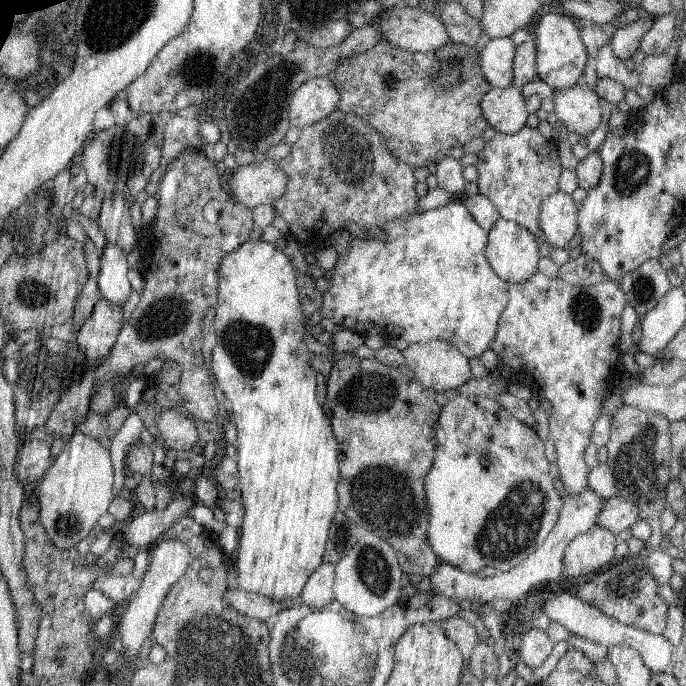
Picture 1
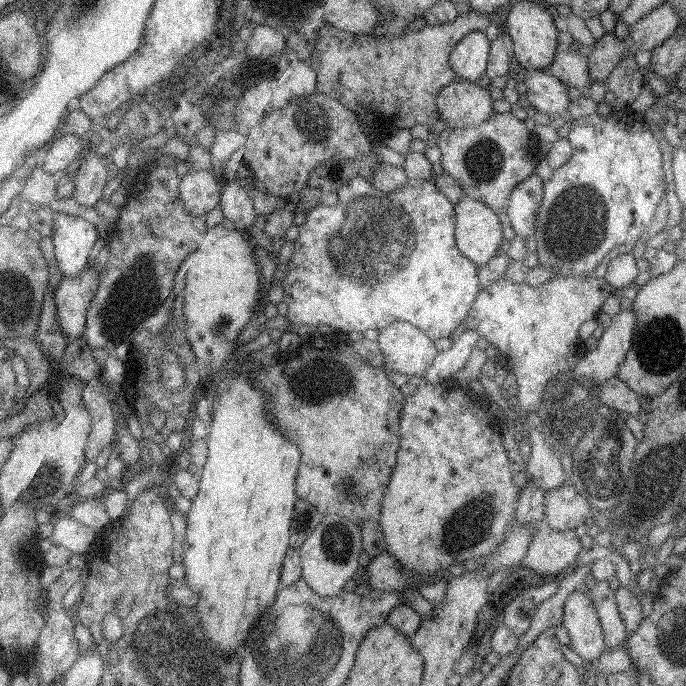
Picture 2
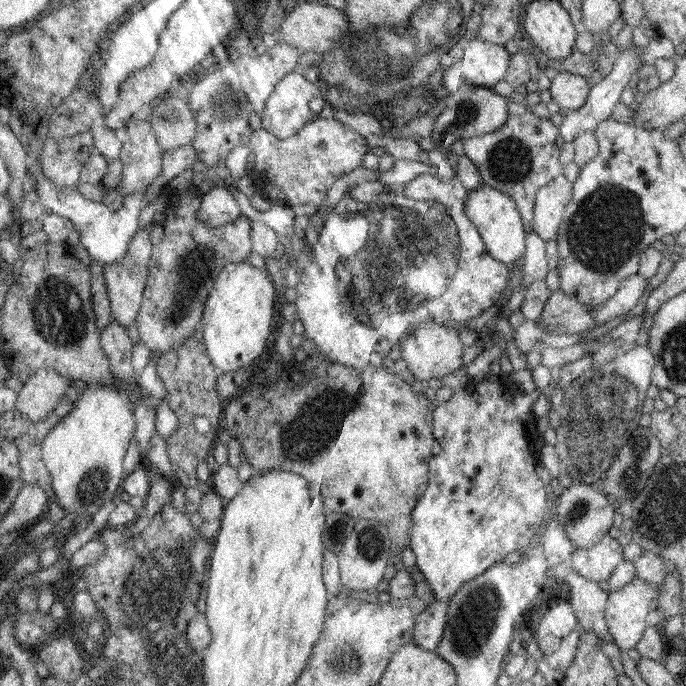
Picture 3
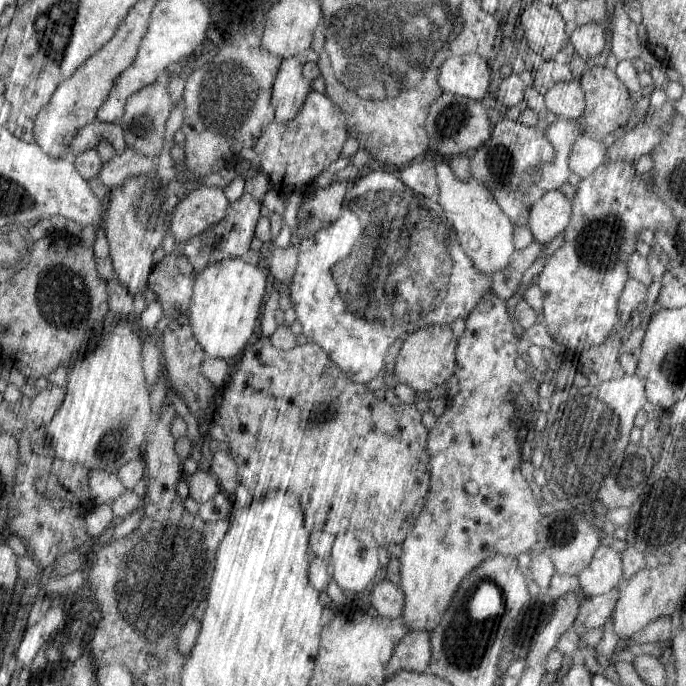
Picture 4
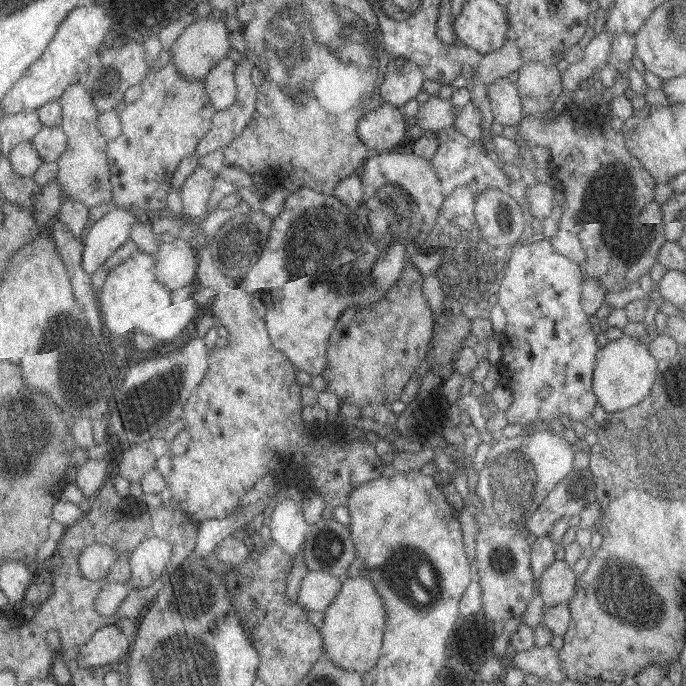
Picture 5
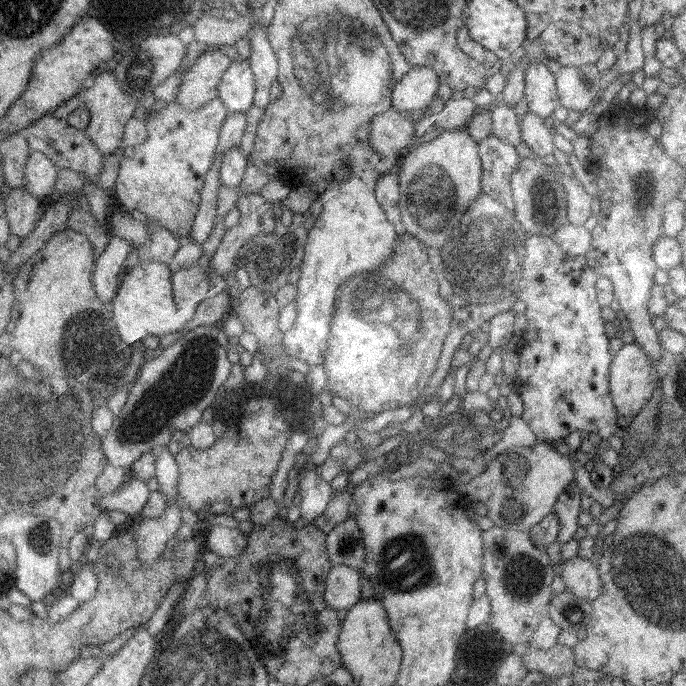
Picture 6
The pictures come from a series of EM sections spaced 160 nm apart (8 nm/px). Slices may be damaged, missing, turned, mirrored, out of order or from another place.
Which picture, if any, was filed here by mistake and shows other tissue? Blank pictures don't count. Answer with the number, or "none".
none

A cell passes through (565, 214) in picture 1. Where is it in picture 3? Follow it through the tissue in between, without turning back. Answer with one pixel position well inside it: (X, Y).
(551, 200)

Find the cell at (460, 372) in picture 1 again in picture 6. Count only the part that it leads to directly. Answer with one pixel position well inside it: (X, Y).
(385, 340)

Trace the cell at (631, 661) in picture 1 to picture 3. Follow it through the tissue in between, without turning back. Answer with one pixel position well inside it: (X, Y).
(626, 609)

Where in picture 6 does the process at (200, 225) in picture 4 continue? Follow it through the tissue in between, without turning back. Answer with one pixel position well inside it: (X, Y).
(110, 268)

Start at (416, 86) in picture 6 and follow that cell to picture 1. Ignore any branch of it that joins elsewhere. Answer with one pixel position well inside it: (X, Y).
(497, 56)

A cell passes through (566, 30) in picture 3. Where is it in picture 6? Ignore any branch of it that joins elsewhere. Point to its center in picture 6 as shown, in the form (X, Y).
(495, 22)

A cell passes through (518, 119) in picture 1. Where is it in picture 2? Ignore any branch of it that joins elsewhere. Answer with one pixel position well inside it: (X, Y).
(463, 104)

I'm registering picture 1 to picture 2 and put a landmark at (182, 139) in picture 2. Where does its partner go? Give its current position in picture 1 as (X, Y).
(220, 135)

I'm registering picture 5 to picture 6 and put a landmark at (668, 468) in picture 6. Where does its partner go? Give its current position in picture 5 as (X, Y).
(647, 474)

